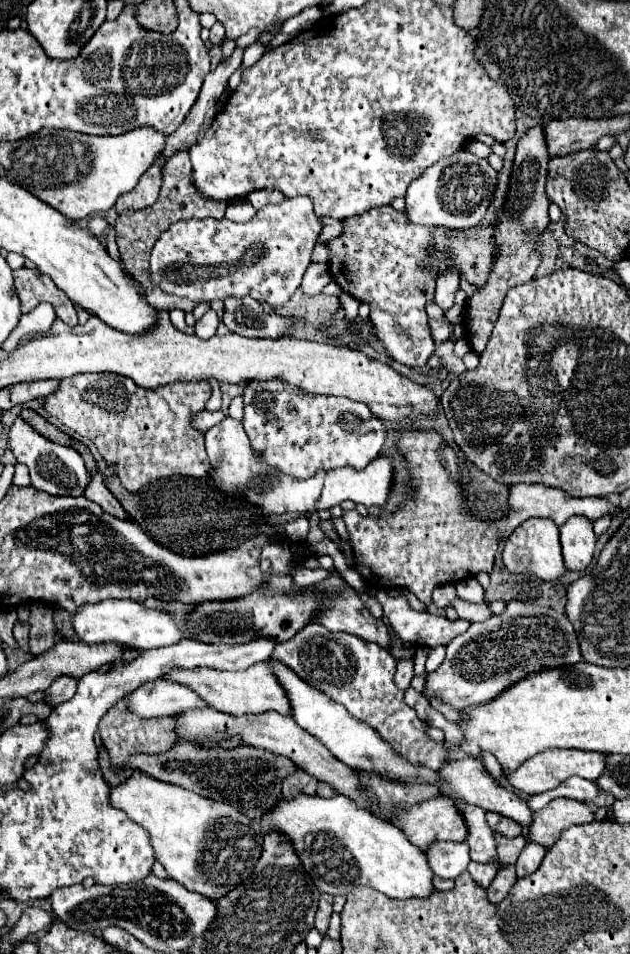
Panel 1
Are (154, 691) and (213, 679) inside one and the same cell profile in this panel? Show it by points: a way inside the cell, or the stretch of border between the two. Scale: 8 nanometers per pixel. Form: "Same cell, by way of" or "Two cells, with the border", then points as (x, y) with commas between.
Two cells, with the border (164, 678), (177, 680), (177, 682), (186, 684), (188, 687), (193, 688), (195, 692), (198, 692), (198, 695), (201, 695), (208, 702), (209, 706)

